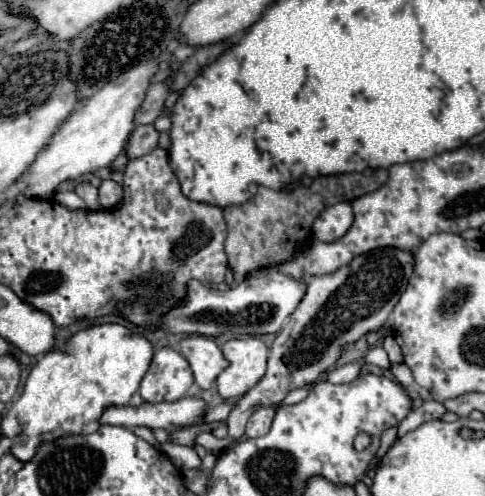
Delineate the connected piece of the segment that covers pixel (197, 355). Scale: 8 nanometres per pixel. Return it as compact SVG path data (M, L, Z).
M187 336L179 342L179 346L181 354L187 358L193 370L195 384L201 388L209 388L215 378L227 368L227 360L223 358L221 348L205 336Z

